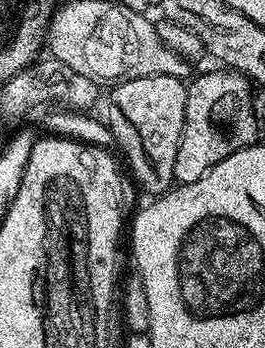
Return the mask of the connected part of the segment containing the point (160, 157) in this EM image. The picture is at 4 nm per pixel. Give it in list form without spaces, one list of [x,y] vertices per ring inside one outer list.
[[[159,74],[118,82],[111,90],[106,98],[106,125],[112,131],[115,145],[124,153],[137,184],[148,196],[168,193],[174,186],[174,160],[184,127],[187,85],[174,76]]]

